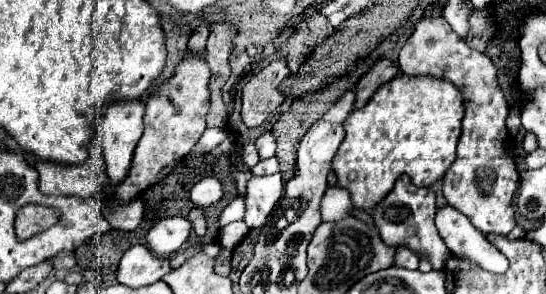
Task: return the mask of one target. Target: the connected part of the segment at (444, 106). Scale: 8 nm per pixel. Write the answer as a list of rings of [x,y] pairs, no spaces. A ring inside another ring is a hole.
[[[397,76],[391,82],[383,84],[373,98],[365,104],[365,108],[353,110],[345,120],[345,140],[341,142],[337,154],[333,156],[331,168],[337,176],[337,186],[345,188],[351,196],[351,202],[357,210],[373,212],[379,200],[387,196],[387,192],[393,188],[395,180],[401,174],[407,174],[417,186],[431,186],[437,182],[445,170],[455,160],[457,142],[461,136],[461,120],[463,120],[463,100],[461,92],[445,80],[435,78],[407,78]]]

